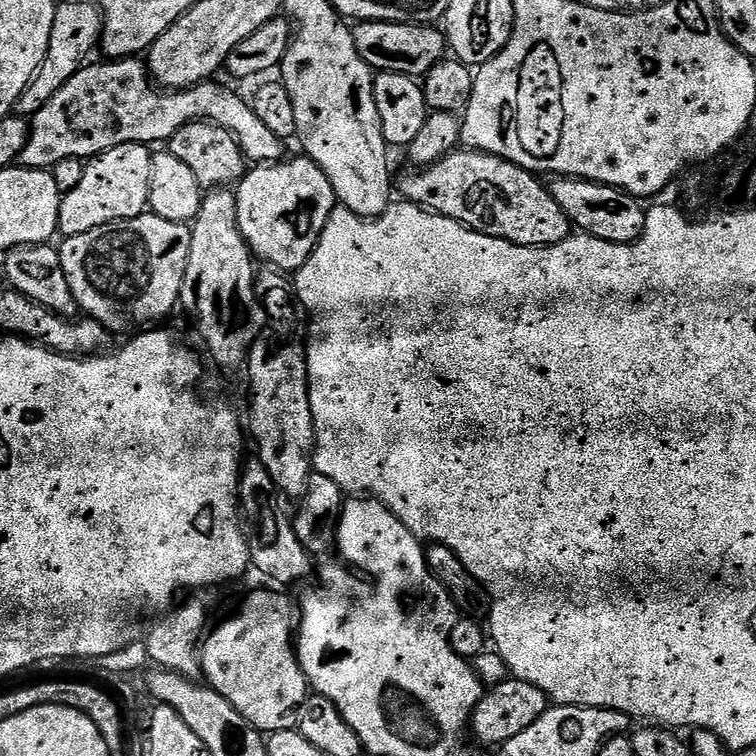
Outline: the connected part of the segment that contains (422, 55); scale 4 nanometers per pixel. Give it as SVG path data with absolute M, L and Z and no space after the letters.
M362 20L352 28L358 54L376 72L397 72L423 78L446 56L446 37L432 24L398 24L395 20Z

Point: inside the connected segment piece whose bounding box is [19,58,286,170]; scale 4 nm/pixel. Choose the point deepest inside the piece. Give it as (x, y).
(105, 105)

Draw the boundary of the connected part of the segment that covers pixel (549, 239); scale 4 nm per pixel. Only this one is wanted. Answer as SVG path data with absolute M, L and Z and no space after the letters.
M451 150L445 153L435 164L421 167L417 176L408 172L404 181L399 181L398 192L405 201L419 204L429 212L439 212L457 220L459 224L465 224L475 232L481 232L487 236L499 236L502 240L509 240L511 244L518 246L530 246L531 248L544 248L547 244L562 242L570 234L570 225L562 206L554 202L551 191L543 184L539 175L528 172L525 168L519 168L517 164L511 164L500 156L492 156L489 152L477 152L475 150Z

